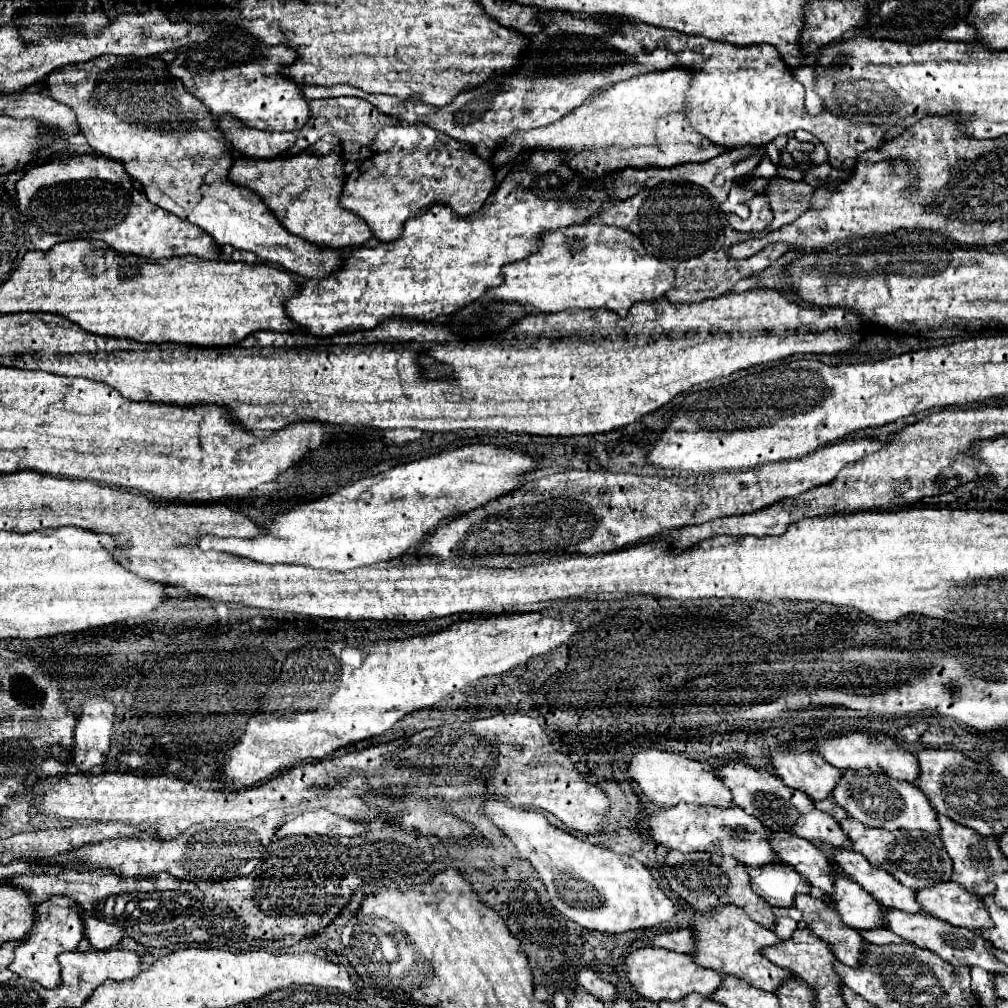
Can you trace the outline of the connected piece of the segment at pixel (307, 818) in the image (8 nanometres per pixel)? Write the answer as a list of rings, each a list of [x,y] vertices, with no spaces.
[[[316,810],[308,814],[298,814],[296,818],[288,818],[276,830],[276,838],[328,832],[336,832],[336,836],[358,836],[366,830],[368,826],[356,826],[356,822],[348,822],[344,818],[336,818],[336,814],[328,814],[328,810]]]

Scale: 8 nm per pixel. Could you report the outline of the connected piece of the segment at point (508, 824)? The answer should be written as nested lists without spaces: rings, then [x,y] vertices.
[[[488,800],[482,810],[492,824],[506,832],[522,858],[530,860],[538,870],[554,908],[566,914],[568,920],[588,930],[622,934],[628,930],[646,930],[670,922],[676,916],[676,904],[660,890],[648,868],[636,858],[580,840],[550,824],[544,814],[512,808],[502,800]]]

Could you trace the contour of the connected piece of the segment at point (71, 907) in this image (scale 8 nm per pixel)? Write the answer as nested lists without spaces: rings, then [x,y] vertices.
[[[50,898],[36,908],[36,926],[32,926],[28,940],[14,950],[14,962],[10,970],[18,976],[34,980],[44,988],[56,988],[60,984],[58,956],[78,948],[84,924],[80,922],[80,908],[70,898]]]

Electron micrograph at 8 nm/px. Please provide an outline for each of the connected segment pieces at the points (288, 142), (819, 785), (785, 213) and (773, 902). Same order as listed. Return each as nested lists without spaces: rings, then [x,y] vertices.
[[[232,115],[220,118],[218,126],[234,146],[234,150],[250,158],[272,160],[282,156],[294,144],[292,132],[269,132],[249,128]]]
[[[772,752],[772,766],[786,786],[808,794],[812,800],[824,800],[840,782],[844,770],[824,762],[816,752]]]
[[[772,180],[765,195],[770,198],[774,219],[762,233],[778,230],[780,226],[794,222],[800,214],[804,214],[812,206],[812,194],[814,186],[810,186],[808,182]]]
[[[786,864],[748,868],[752,890],[762,896],[770,906],[792,908],[798,894],[810,894],[808,882]]]

